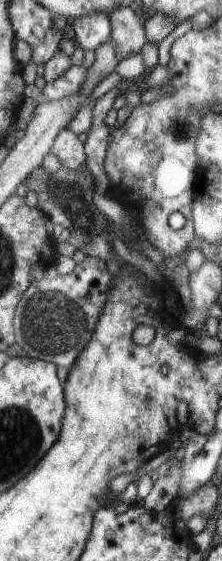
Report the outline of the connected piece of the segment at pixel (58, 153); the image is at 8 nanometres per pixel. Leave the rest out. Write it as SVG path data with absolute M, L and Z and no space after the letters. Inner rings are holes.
M63 128L53 140L52 146L49 148L49 153L53 153L55 157L61 162L62 169L77 170L78 167L84 165L84 143L79 141L79 137L71 131L71 129Z

